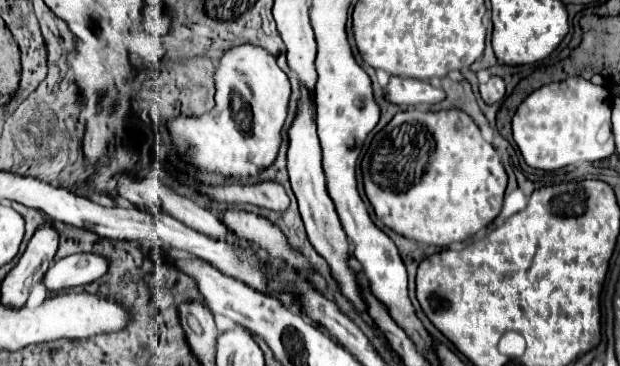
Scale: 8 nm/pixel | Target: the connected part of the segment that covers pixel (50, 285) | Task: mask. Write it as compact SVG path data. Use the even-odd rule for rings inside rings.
M77 253L63 257L49 267L43 285L49 293L59 293L71 287L89 285L107 271L107 261L93 253Z

